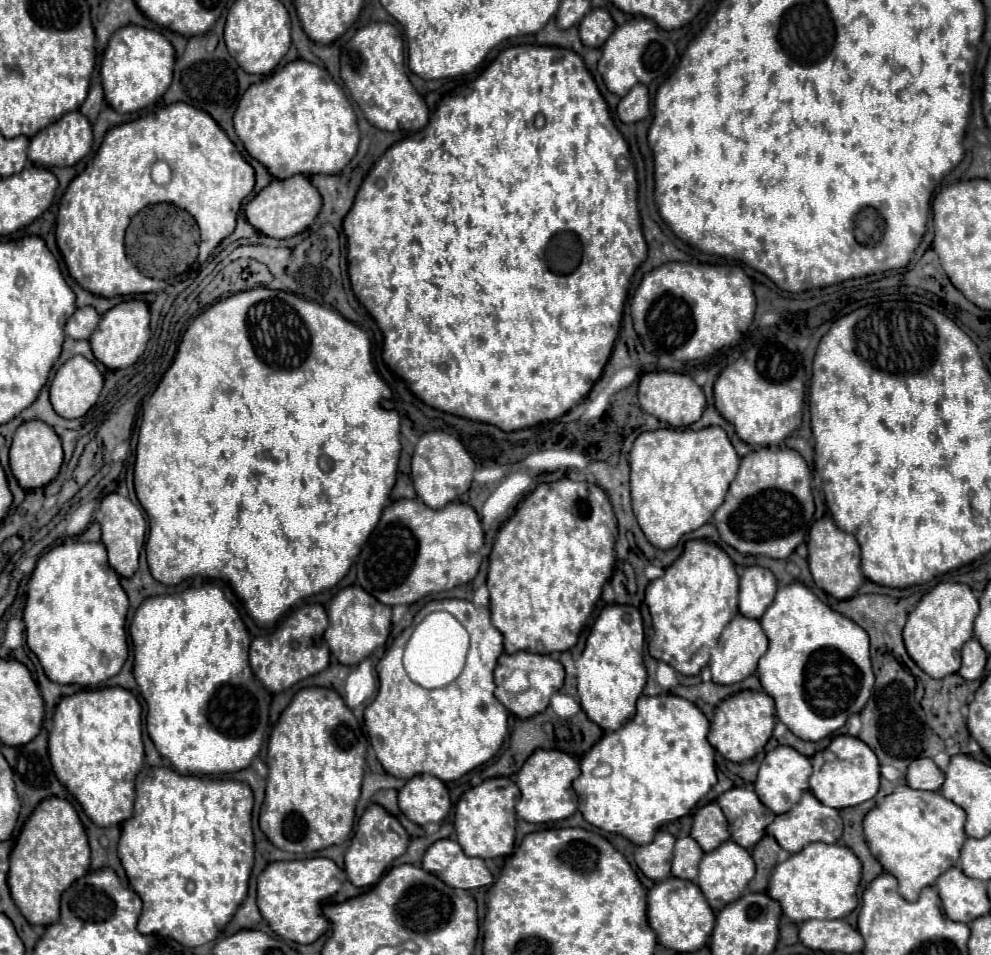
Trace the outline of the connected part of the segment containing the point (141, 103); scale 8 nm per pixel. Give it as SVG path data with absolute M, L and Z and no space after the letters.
M133 24L119 28L111 36L101 60L101 84L107 104L119 114L129 114L145 108L153 100L161 98L169 88L173 78L173 64L173 46L161 32Z

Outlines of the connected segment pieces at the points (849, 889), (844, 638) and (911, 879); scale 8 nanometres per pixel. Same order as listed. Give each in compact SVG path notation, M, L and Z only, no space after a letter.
M811 842L801 852L791 854L785 862L775 866L769 878L767 894L781 904L783 914L795 924L813 918L835 920L845 918L857 908L859 880L861 880L861 862L847 846Z
M791 582L781 586L775 594L773 604L765 610L759 620L763 632L767 634L769 648L759 658L757 676L763 690L775 700L777 718L801 740L819 742L829 734L837 732L851 714L861 712L869 700L871 688L875 684L875 676L871 670L869 658L869 636L867 632L841 616L827 604L823 604L805 584Z
M903 788L901 792L893 792L885 796L863 820L863 830L865 830L865 840L871 854L879 860L879 864L885 868L885 872L893 874L899 882L899 894L915 902L919 898L919 892L927 886L933 886L935 880L949 870L951 866L957 864L961 846L965 842L965 810L953 804L951 800L943 798L937 792L925 792L925 790L913 790L913 788Z

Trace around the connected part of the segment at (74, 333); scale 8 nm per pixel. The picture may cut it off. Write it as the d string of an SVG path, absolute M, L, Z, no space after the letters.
M85 306L85 308L77 308L75 314L67 320L65 326L65 334L79 340L79 338L89 338L93 334L93 330L99 324L99 314L95 312L93 306Z

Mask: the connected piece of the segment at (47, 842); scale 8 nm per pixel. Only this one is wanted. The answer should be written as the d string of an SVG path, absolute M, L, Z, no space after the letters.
M45 798L24 824L9 862L7 884L19 912L31 926L55 924L61 894L89 872L89 842L73 806L67 800Z

